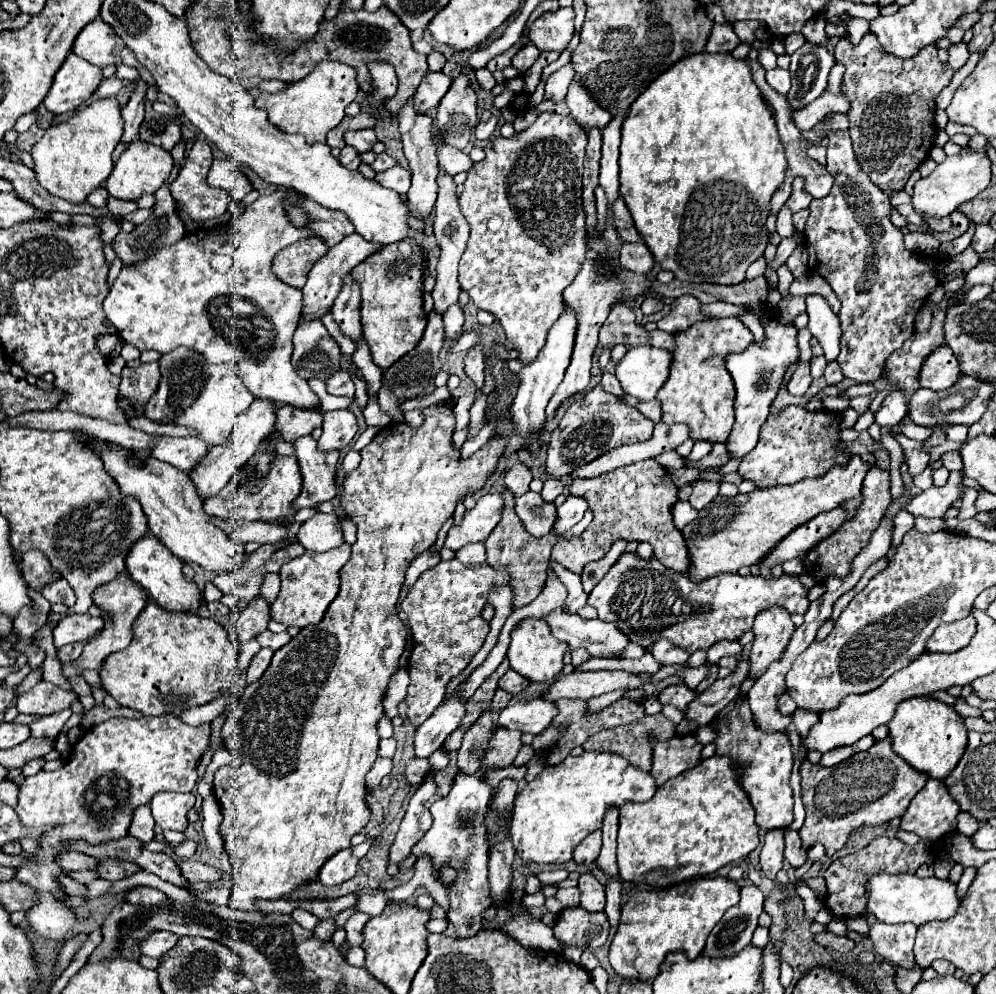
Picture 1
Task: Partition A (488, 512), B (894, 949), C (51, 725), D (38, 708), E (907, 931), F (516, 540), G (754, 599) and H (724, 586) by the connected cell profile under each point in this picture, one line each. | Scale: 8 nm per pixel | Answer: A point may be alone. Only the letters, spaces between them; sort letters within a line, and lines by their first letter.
A
B E
C
D
F
G H

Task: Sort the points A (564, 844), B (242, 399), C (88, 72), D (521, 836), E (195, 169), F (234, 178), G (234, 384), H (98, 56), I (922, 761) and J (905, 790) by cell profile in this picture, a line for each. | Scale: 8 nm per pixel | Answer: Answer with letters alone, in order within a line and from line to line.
A D
B G
C
E
F
H
I
J

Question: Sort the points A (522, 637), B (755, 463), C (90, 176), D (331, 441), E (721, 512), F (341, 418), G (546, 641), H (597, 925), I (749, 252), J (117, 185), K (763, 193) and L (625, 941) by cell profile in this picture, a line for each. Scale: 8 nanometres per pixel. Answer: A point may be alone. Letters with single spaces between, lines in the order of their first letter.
A G
B
C
D F
E
H
I K
J
L

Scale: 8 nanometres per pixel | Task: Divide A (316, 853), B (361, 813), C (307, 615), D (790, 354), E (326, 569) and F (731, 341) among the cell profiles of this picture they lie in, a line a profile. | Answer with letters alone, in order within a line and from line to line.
A B
C E
D
F

